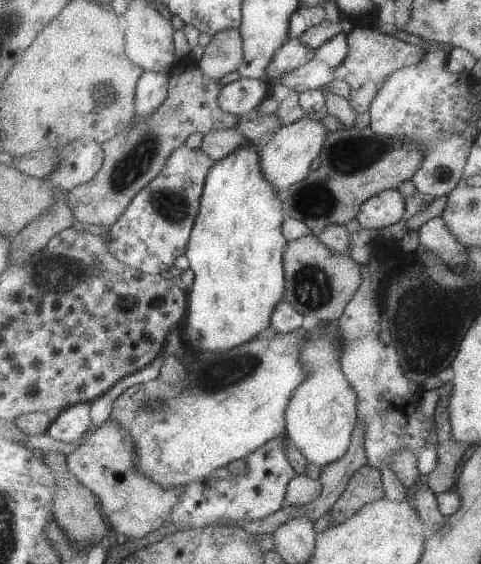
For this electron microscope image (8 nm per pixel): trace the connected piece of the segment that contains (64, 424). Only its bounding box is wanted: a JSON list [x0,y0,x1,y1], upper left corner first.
[46,403,92,442]

